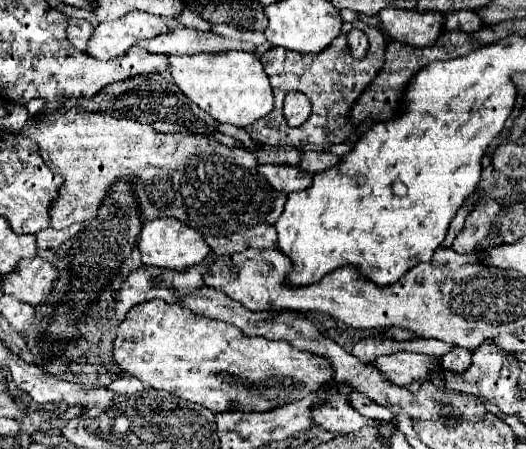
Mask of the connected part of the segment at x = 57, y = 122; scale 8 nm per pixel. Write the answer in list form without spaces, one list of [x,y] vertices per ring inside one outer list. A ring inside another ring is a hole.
[[[60,108],[56,112],[41,112],[45,117],[30,117],[23,135],[40,146],[40,156],[46,166],[64,178],[64,190],[60,190],[60,202],[52,204],[52,228],[62,230],[74,222],[86,222],[96,218],[98,206],[108,196],[110,188],[124,176],[134,176],[132,192],[138,202],[140,220],[150,222],[154,218],[174,216],[176,220],[200,230],[216,256],[242,252],[246,248],[278,248],[274,230],[276,220],[286,204],[286,194],[274,190],[266,178],[258,172],[258,160],[244,148],[228,148],[214,138],[202,134],[162,134],[150,124],[138,120],[114,118],[108,114],[88,112],[84,108]]]

